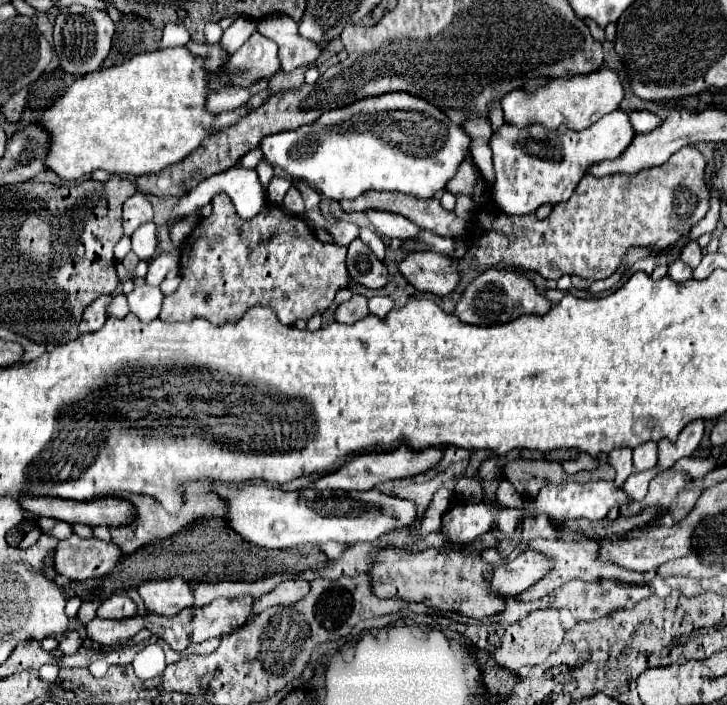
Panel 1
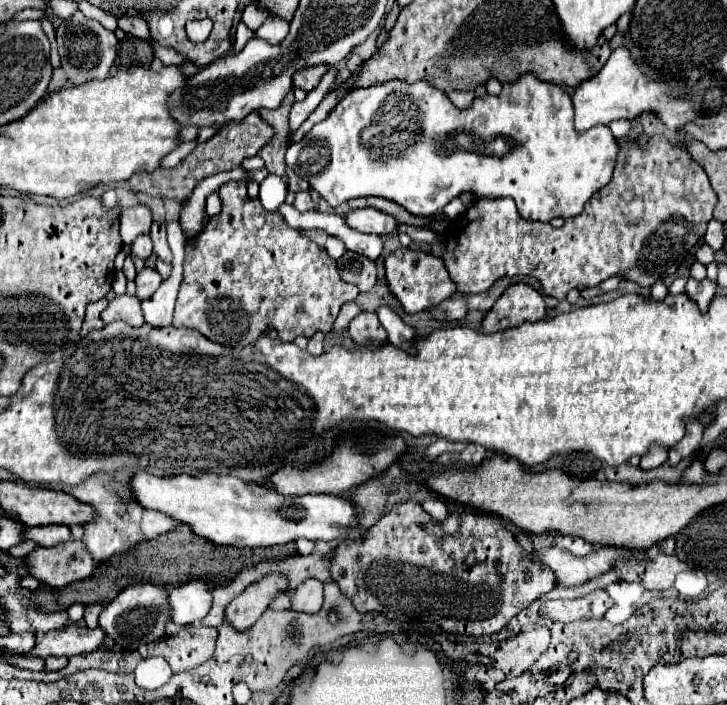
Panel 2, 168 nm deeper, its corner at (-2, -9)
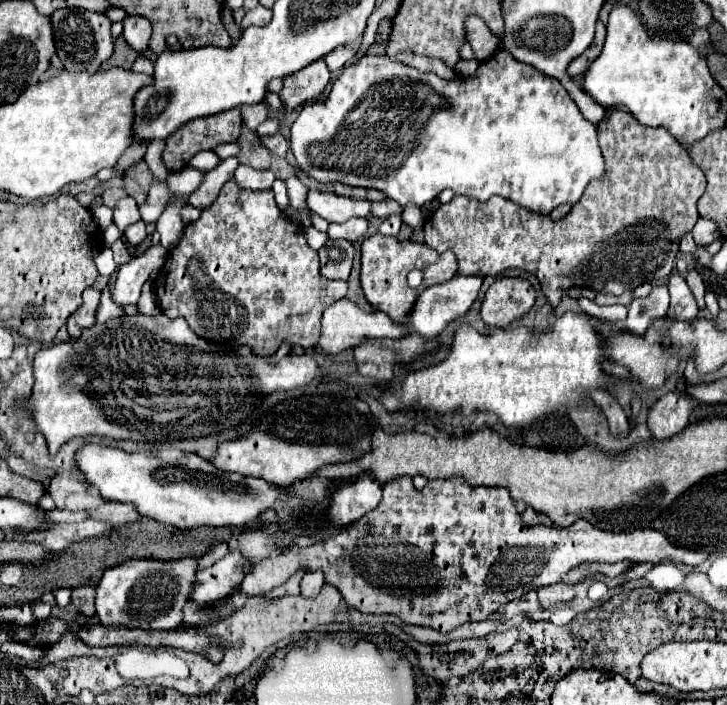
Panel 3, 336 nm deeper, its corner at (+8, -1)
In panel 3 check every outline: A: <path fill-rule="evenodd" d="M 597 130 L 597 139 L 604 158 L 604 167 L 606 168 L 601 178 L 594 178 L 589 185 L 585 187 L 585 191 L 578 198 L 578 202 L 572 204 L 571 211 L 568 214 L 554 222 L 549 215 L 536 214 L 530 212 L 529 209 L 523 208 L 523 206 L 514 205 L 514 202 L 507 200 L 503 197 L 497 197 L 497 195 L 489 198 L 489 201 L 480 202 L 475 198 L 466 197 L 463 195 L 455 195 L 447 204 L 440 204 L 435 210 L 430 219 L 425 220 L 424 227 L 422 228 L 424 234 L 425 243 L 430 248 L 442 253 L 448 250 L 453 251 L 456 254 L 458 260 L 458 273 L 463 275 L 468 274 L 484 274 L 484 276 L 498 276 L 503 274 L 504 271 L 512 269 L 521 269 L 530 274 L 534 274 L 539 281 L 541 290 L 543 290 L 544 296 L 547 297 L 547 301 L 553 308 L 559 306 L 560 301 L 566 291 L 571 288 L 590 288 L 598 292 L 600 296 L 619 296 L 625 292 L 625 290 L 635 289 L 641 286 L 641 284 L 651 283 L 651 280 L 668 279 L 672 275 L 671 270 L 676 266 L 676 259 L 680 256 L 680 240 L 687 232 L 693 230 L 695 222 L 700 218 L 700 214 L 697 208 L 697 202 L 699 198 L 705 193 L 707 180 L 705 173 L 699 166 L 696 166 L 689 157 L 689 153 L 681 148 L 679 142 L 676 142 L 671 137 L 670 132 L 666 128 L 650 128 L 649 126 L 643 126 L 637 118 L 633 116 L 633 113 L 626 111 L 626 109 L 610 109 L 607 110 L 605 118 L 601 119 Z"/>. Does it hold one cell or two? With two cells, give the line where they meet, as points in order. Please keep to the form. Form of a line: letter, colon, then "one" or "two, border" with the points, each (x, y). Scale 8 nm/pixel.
A: one

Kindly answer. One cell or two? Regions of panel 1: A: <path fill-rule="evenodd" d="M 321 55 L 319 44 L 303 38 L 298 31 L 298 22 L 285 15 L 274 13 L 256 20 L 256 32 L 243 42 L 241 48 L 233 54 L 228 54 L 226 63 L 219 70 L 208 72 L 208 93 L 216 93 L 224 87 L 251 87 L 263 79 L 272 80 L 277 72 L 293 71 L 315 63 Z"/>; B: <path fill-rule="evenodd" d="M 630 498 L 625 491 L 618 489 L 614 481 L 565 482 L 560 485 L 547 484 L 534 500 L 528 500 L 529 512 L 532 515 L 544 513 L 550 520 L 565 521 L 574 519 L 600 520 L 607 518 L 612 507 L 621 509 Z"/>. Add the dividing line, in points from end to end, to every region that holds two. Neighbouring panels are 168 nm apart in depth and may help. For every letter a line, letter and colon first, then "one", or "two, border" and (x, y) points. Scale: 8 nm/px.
A: two, border (256, 32), (260, 32), (270, 38), (277, 45), (277, 56), (281, 69)
B: one

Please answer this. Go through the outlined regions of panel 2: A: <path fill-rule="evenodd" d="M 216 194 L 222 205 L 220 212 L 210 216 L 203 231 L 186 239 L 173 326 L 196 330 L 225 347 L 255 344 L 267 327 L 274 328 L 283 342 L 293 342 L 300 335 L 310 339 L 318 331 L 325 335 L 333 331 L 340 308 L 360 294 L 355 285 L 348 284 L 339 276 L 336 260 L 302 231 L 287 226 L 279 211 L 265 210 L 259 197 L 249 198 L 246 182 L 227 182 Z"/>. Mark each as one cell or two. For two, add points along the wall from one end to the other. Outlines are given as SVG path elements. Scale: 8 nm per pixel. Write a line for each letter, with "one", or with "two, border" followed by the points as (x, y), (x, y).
A: one

